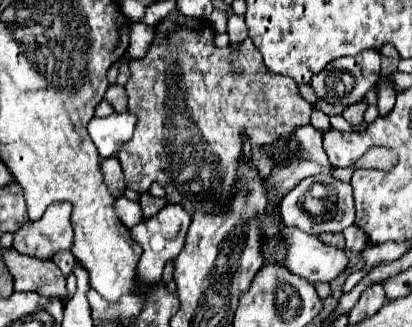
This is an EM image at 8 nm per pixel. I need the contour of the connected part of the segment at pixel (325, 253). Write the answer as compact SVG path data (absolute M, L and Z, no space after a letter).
M282 227L282 239L286 245L284 265L310 283L332 281L338 277L346 265L348 257L344 251L324 245L316 235L304 233L298 227Z

